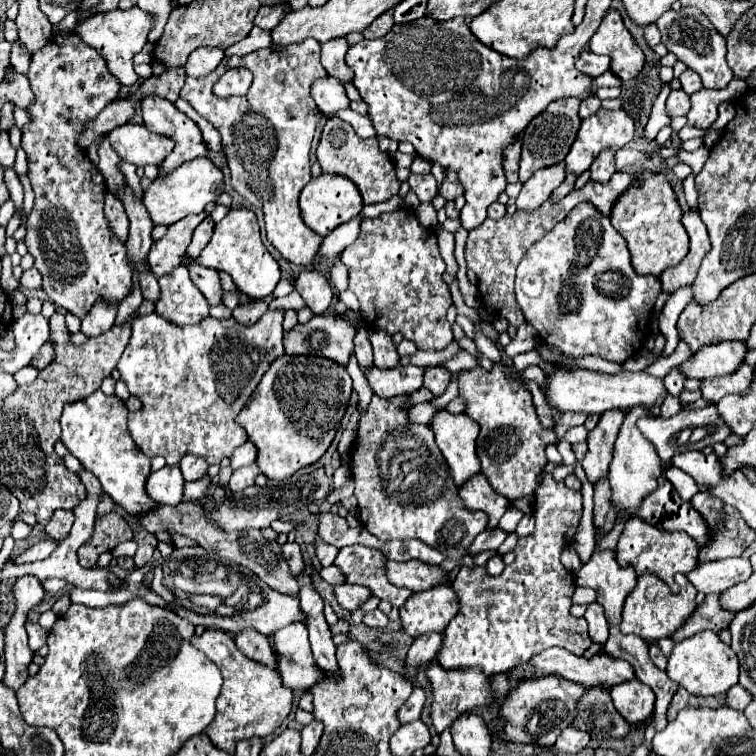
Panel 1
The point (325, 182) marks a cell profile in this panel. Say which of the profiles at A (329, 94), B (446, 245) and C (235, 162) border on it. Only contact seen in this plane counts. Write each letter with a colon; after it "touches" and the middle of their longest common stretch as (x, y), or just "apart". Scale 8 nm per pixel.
A: apart
B: apart
C: touches (300, 212)

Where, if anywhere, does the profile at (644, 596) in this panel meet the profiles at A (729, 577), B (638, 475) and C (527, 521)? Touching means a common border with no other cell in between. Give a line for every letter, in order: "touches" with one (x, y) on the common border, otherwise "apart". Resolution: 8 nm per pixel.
A: touches (691, 583)
B: apart
C: apart

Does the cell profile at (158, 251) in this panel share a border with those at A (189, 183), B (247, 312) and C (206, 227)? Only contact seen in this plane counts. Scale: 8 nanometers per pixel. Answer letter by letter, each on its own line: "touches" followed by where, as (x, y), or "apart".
A: touches (184, 217)
B: apart
C: touches (192, 233)

